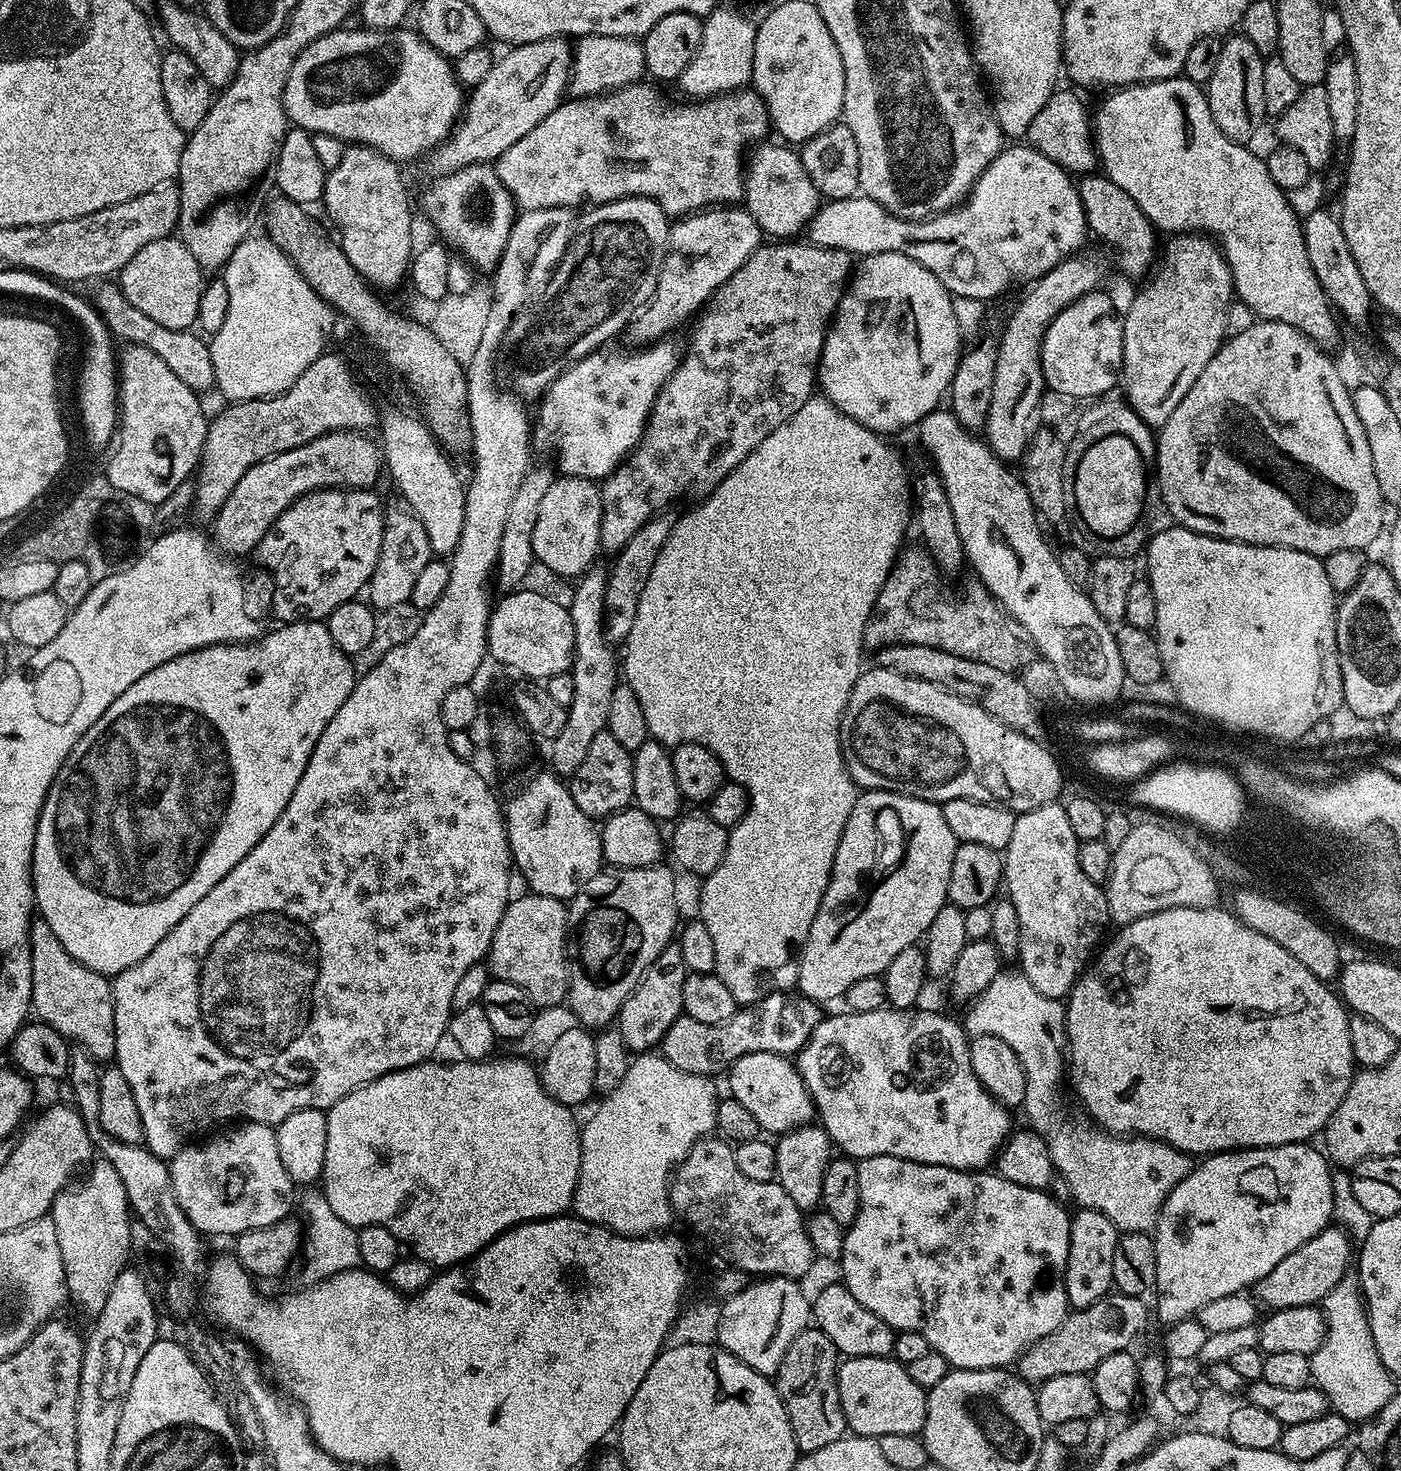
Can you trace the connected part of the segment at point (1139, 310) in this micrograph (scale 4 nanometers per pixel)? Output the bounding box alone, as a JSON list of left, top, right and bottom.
[1122,234,1234,430]

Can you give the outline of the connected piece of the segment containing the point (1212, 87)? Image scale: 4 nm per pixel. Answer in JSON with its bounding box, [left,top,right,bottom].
[1206,34,1266,142]

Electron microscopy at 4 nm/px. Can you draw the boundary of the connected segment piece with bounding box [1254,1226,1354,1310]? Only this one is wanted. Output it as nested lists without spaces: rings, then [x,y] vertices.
[[[1326,1227],[1317,1236],[1310,1238],[1310,1242],[1298,1246],[1294,1254],[1286,1254],[1286,1258],[1282,1258],[1282,1262],[1278,1262],[1278,1266],[1266,1274],[1266,1278],[1255,1284],[1254,1293],[1268,1310],[1319,1305],[1337,1291],[1335,1288],[1348,1268],[1348,1259],[1354,1256],[1354,1248],[1351,1246],[1343,1227]]]

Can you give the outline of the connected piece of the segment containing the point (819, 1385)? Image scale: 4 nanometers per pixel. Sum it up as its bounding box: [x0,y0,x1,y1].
[774,1326,846,1453]

